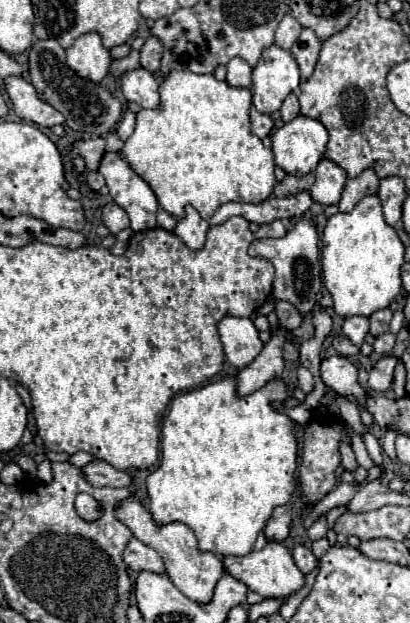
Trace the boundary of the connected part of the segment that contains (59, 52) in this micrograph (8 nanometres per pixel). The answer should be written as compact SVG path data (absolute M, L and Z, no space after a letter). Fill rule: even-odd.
M46 38L46 40L34 40L30 54L28 54L28 64L30 64L30 82L34 84L36 92L50 104L54 106L58 112L64 114L66 124L76 130L82 132L86 136L90 134L98 134L104 136L112 130L112 126L120 120L122 116L122 104L100 84L92 84L88 80L82 80L76 72L72 72L66 66L64 60L64 48L54 40L54 38Z

